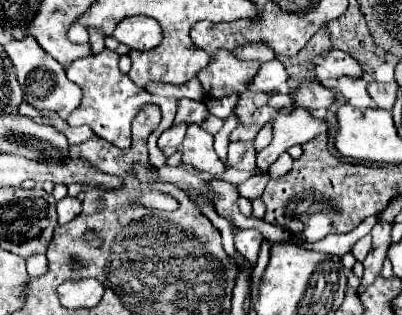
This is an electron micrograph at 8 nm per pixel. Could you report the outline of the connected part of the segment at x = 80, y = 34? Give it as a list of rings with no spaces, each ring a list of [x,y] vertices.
[[[75,22],[71,28],[69,28],[69,40],[73,40],[75,44],[85,44],[89,40],[87,36],[87,28],[79,22]]]

